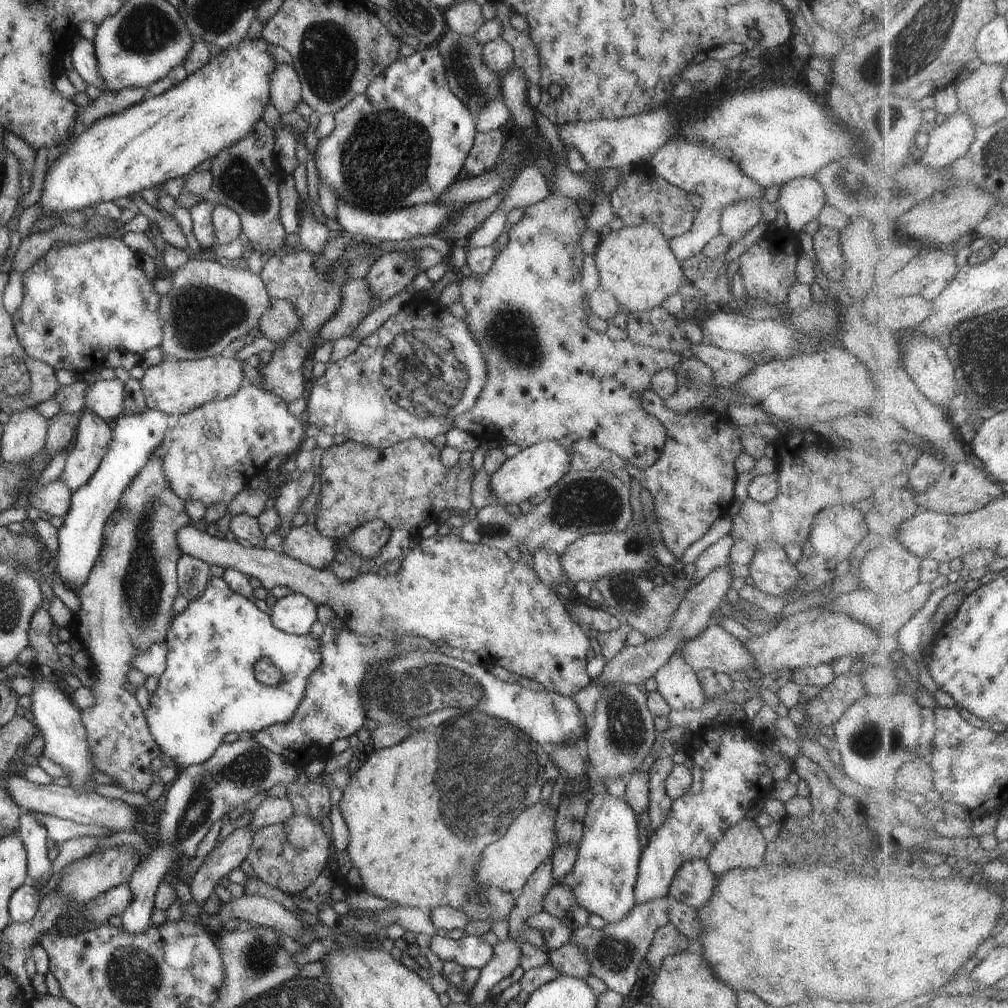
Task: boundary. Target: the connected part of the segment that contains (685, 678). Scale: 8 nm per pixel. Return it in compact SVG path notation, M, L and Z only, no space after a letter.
M681 640L667 662L653 674L656 691L670 710L701 708L706 702L695 671L683 660L683 648L690 640Z

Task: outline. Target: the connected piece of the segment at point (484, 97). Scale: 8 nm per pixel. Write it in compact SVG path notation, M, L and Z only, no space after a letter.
M445 30L443 38L439 40L437 48L443 63L444 75L451 92L475 116L477 109L481 109L487 101L500 96L500 76L491 72L482 61L480 45L472 35L458 35L456 32Z

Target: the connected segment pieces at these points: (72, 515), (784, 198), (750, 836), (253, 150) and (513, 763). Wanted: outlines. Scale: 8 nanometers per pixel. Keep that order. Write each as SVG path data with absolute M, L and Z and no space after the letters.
M147 409L143 414L121 414L111 422L111 436L106 453L91 478L82 487L70 493L69 508L62 516L62 525L56 529L56 564L50 570L54 570L62 584L80 587L85 582L99 554L106 518L117 508L119 495L162 442L165 428L166 414L153 409Z
M795 177L780 185L777 209L785 214L786 226L800 231L801 226L816 218L825 204L821 185L813 177Z
M743 817L728 826L721 838L703 859L715 875L734 868L755 868L764 857L763 836L754 819Z
M259 120L256 128L251 129L240 141L221 149L211 159L209 170L212 176L210 189L217 195L219 205L225 205L237 213L240 218L240 230L245 234L251 249L267 258L283 248L283 245L289 241L289 236L283 231L283 226L279 220L277 188L279 188L279 183L284 174L279 167L274 151L274 130L267 123Z
M466 709L463 714L447 718L439 726L432 728L433 732L427 732L429 730L427 728L419 729L418 731L413 730L391 748L371 750L366 755L365 761L356 766L354 772L351 772L338 801L341 816L349 831L349 842L345 853L348 854L349 864L358 870L357 874L359 880L361 880L361 890L365 890L365 892L389 902L394 902L397 906L413 907L424 912L428 912L438 906L450 906L455 910L461 911L471 920L486 920L490 925L489 930L491 930L492 923L498 920L506 920L514 907L514 898L509 891L502 891L497 887L485 887L484 889L476 890L476 867L480 862L480 852L485 845L503 836L511 821L515 820L515 817L524 808L539 800L540 788L547 782L542 768L549 761L547 748L530 740L523 731L517 729L510 722L485 713L476 713L474 710L469 709Z

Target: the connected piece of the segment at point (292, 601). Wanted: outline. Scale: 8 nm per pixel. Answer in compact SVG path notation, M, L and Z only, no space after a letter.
M293 593L274 602L269 618L273 628L290 635L306 635L315 622L315 609L306 596Z

